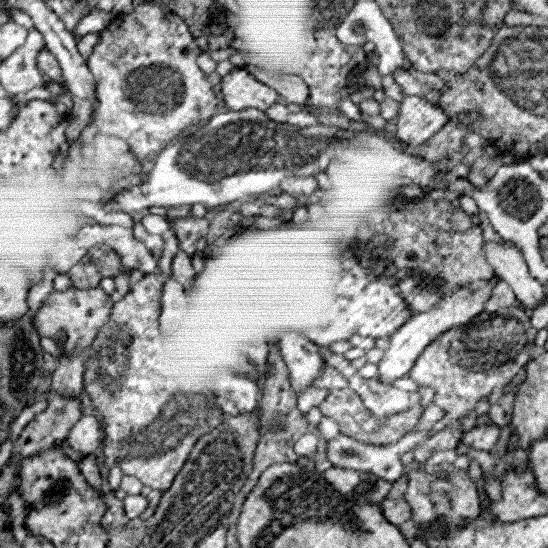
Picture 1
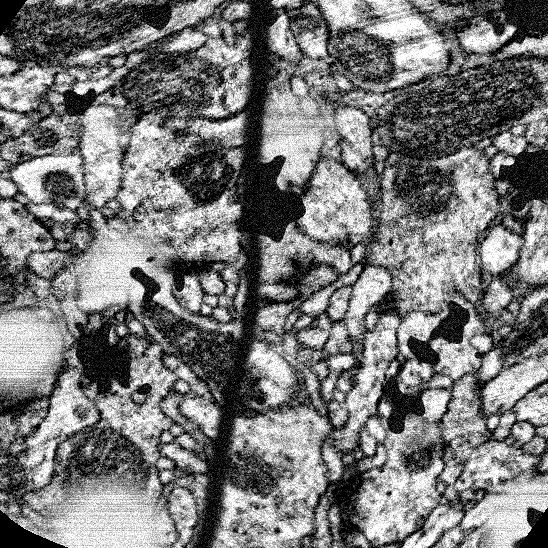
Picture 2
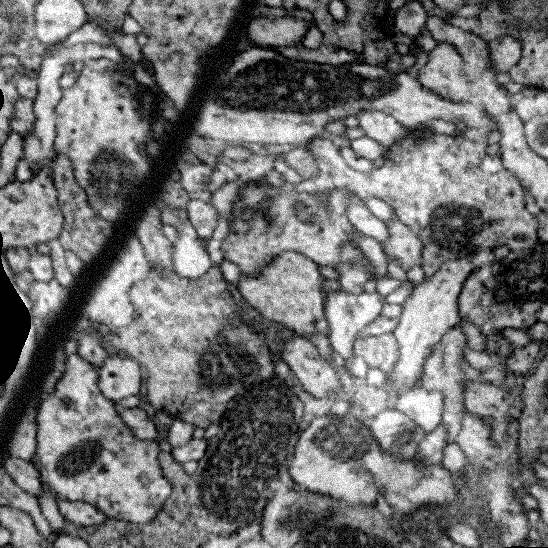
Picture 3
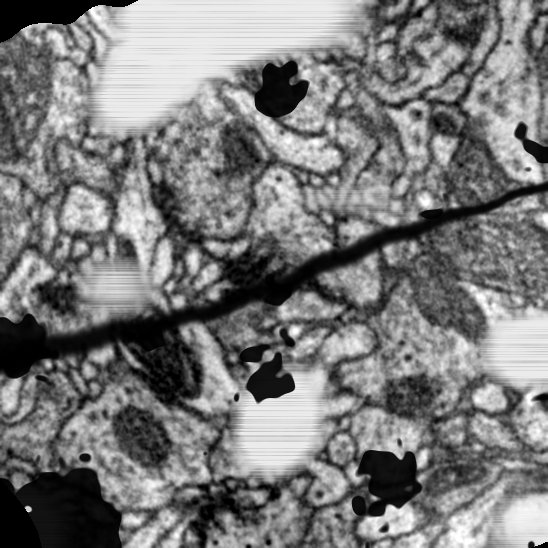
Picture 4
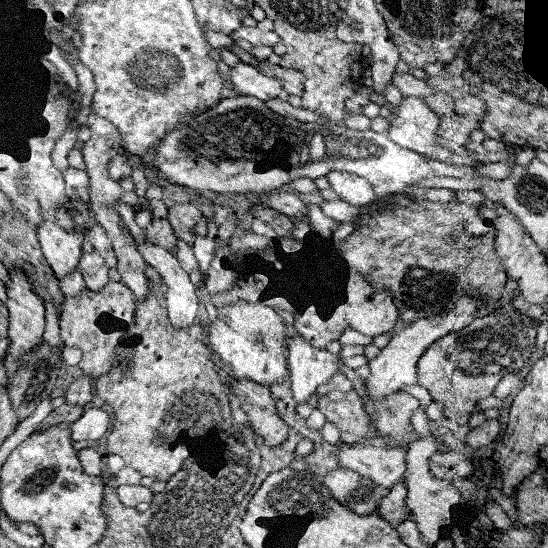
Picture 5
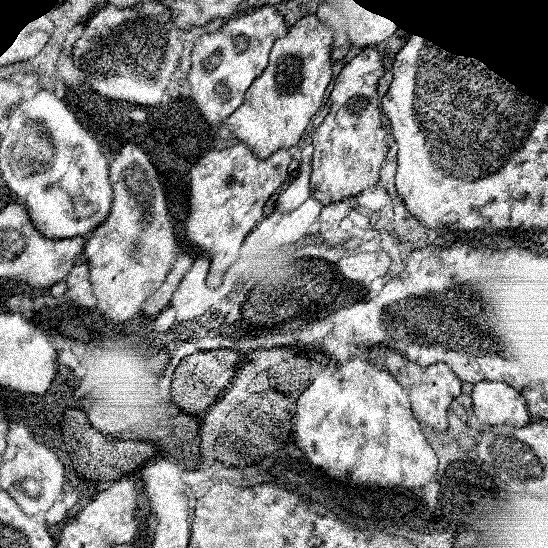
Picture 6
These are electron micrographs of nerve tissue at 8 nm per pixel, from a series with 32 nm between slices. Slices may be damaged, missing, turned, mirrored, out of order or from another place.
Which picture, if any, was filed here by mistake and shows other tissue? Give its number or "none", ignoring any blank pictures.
6

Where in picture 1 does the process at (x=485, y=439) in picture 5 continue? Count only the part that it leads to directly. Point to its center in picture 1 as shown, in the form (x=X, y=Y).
(x=481, y=438)

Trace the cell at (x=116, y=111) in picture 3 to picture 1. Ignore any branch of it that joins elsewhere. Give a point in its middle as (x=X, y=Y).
(x=30, y=156)

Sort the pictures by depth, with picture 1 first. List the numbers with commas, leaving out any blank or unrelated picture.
1, 4, 5, 2, 3

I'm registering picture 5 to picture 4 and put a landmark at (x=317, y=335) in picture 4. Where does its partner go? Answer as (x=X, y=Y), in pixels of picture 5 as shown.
(x=193, y=271)

